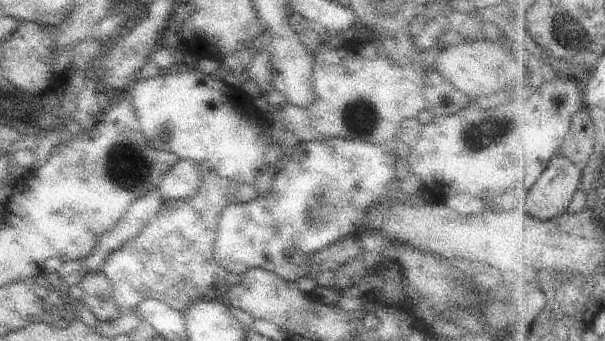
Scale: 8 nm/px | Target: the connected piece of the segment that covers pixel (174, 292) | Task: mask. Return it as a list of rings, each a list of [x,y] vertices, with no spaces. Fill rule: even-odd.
[[[207,170],[195,196],[185,196],[181,200],[169,200],[163,208],[139,231],[138,235],[107,254],[102,271],[112,282],[112,295],[115,306],[122,314],[134,311],[143,298],[157,299],[171,306],[177,312],[183,312],[189,304],[198,300],[222,300],[227,294],[225,278],[229,270],[215,262],[215,242],[219,232],[219,216],[229,204],[239,204],[238,185],[231,178],[225,178],[213,170]]]

